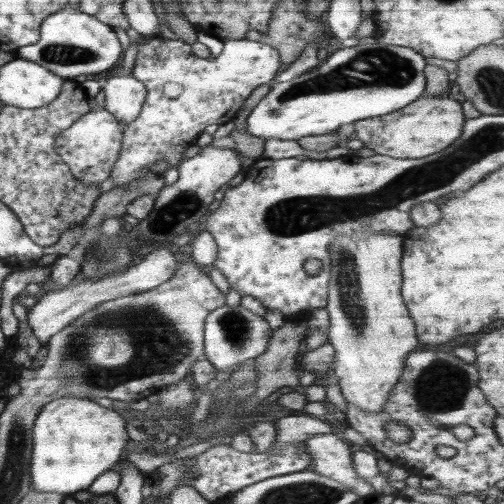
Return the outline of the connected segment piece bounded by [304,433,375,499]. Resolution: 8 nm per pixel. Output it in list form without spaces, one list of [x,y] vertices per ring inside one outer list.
[[[334,433],[316,434],[304,440],[304,443],[304,449],[312,455],[312,470],[316,473],[348,486],[348,492],[354,492],[358,499],[375,492],[372,485],[356,473],[352,465],[353,452],[342,438],[338,438]]]

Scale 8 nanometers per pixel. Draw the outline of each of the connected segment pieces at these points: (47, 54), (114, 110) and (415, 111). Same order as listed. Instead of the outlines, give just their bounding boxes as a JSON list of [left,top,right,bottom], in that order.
[[18,5,122,79],[102,74,146,127],[354,95,465,158]]

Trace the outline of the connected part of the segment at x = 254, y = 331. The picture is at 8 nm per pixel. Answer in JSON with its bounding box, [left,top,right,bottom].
[204,305,273,370]

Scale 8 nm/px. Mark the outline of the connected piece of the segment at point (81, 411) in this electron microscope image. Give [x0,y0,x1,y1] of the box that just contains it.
[31,397,126,495]

